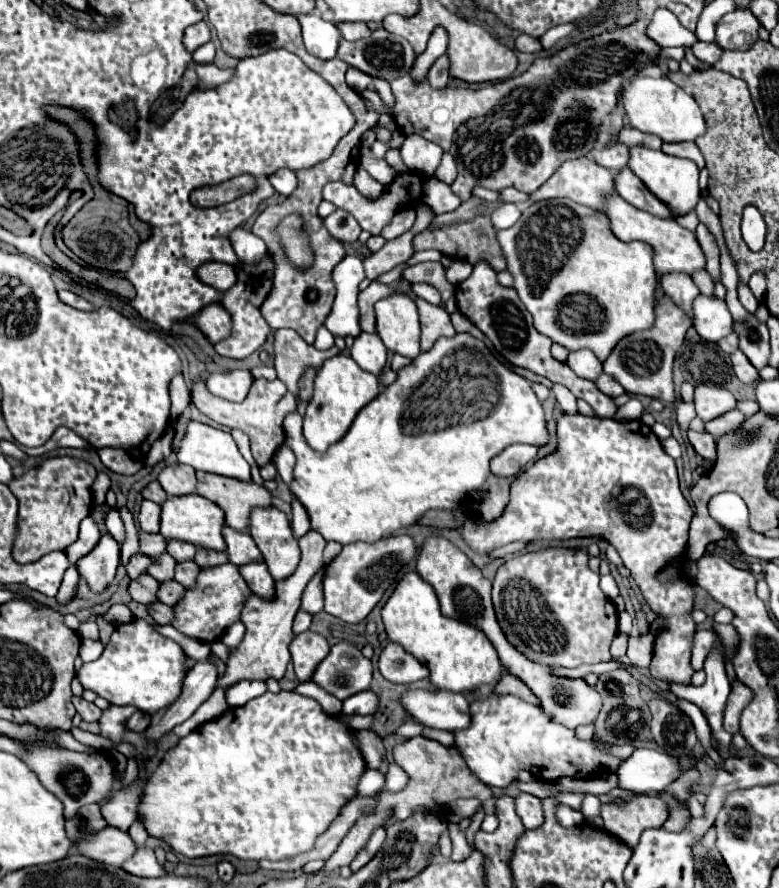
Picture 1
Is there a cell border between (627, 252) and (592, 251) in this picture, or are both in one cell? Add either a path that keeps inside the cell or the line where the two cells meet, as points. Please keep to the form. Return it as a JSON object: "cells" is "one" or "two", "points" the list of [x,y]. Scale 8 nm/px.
{"cells":"one","points":[[609,251]]}

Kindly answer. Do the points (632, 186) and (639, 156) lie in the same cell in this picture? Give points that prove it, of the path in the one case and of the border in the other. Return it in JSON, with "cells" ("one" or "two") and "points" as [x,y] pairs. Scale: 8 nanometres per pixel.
{"cells":"two","points":[[628,166],[632,173],[642,180],[648,191],[656,199],[667,205],[667,208],[674,214],[674,218]]}

